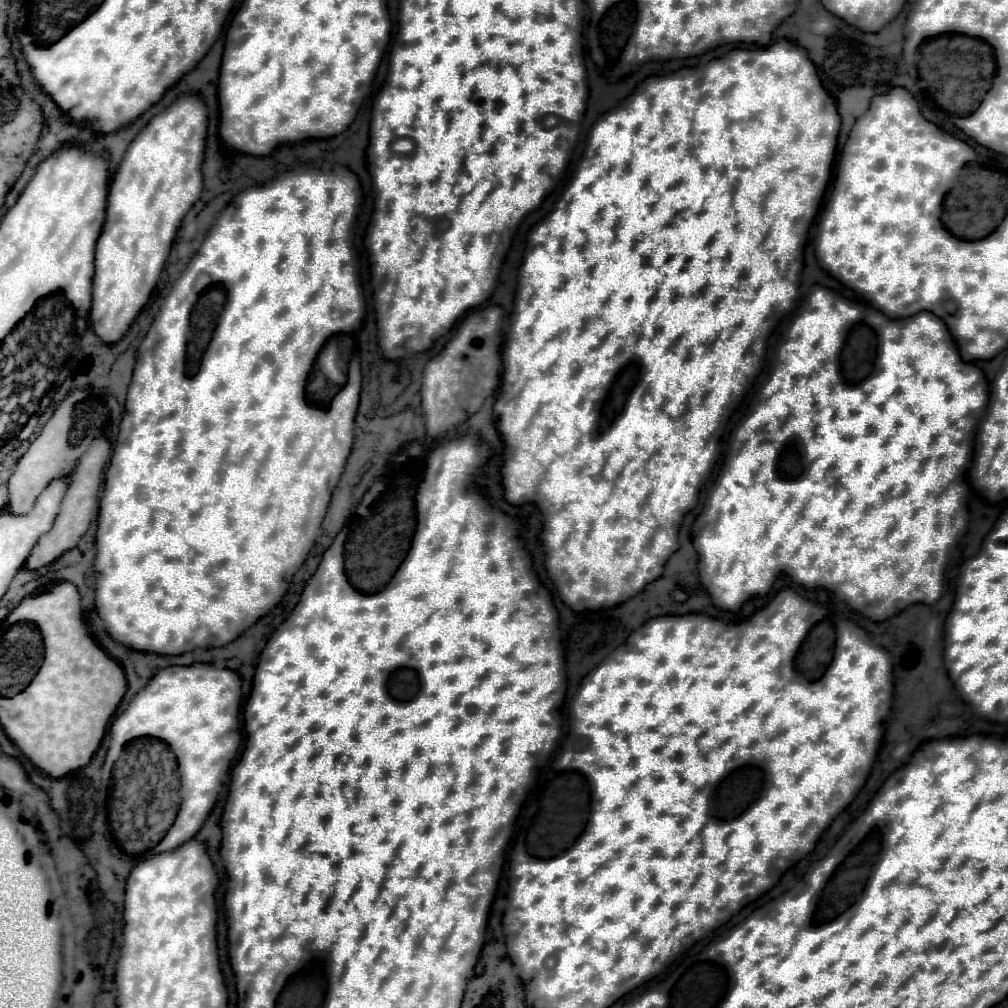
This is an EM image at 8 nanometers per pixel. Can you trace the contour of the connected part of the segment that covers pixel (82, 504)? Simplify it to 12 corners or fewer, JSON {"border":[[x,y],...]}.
{"border":[[89,445],[53,529],[39,537],[25,569],[37,571],[73,549],[97,517],[111,445]]}

